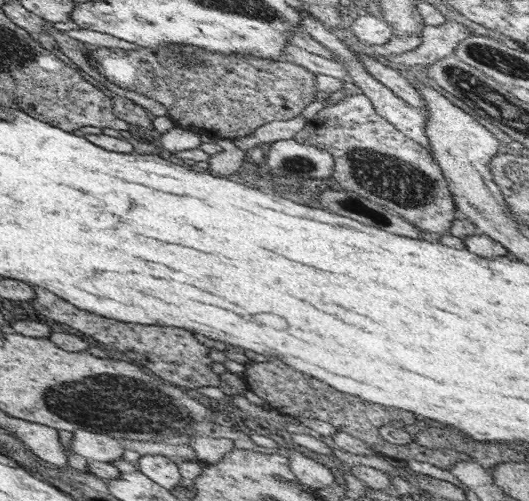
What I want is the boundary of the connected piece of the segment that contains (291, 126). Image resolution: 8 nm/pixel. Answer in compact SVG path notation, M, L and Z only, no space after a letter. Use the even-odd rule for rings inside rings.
M296 116L286 121L275 121L260 126L250 136L241 136L232 139L232 143L241 150L257 147L260 143L278 142L278 140L290 140L295 134L306 126L307 120L304 116Z

